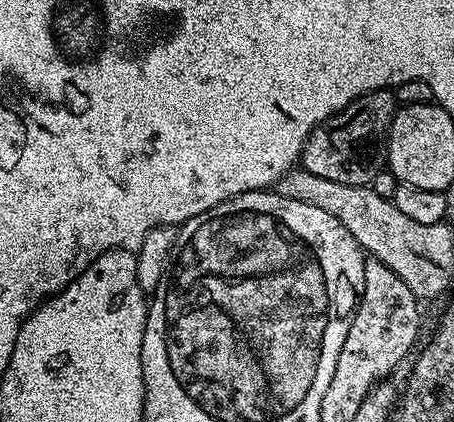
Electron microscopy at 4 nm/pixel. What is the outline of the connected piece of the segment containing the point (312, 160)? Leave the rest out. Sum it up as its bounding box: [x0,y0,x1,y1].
[301,89,396,186]

